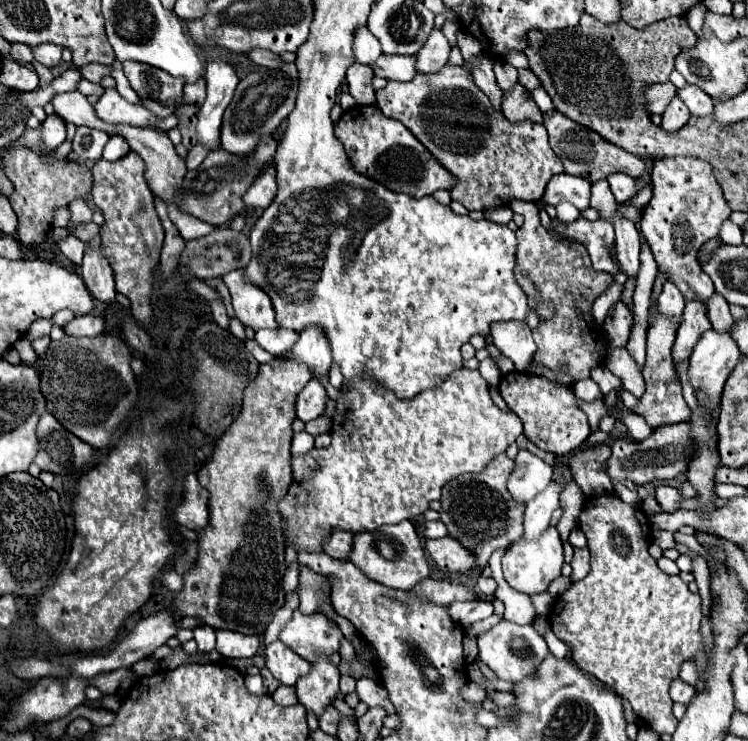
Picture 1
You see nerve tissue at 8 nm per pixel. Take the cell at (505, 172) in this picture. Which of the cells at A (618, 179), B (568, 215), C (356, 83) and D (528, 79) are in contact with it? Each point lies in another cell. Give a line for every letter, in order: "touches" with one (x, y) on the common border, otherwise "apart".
A: apart
B: apart
C: touches (375, 97)
D: apart

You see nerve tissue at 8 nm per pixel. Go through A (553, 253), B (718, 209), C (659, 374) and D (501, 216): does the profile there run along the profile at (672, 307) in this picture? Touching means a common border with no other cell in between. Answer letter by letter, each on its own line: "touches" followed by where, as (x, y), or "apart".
A: apart
B: touches (678, 289)
C: touches (668, 316)
D: apart

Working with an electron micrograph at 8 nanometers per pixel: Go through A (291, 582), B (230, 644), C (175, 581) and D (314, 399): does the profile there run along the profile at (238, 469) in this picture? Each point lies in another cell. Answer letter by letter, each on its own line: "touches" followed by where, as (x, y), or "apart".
A: touches (282, 580)
B: touches (239, 632)
C: touches (182, 584)
D: touches (296, 397)

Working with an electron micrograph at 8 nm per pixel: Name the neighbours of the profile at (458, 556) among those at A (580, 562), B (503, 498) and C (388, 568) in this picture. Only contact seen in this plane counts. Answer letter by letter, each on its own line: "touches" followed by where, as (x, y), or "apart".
A: apart
B: touches (464, 548)
C: touches (427, 557)

